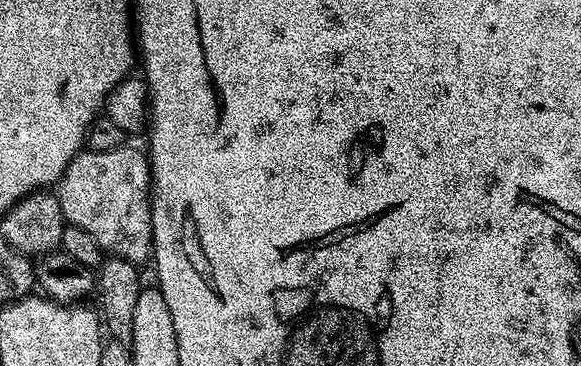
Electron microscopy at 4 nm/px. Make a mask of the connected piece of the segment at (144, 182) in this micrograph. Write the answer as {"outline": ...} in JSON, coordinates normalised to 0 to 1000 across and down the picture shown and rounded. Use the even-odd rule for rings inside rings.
{"outline":[[[212,399],[184,415],[143,410],[124,432],[110,464],[107,489],[96,505],[96,533],[103,552],[107,598],[124,617],[138,617],[145,639],[165,650],[177,691],[191,702],[219,710],[232,727],[260,708],[265,686],[262,650],[262,585],[258,582],[258,443],[250,413]]]}

